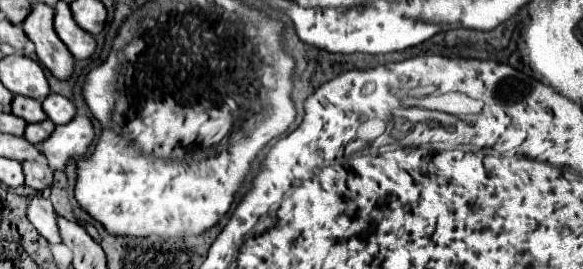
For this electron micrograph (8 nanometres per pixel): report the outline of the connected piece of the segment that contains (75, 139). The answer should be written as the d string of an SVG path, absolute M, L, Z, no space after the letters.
M75 116L65 126L55 126L53 136L45 140L45 144L37 144L41 154L45 156L49 168L63 170L65 162L71 156L85 154L87 146L93 140L93 124L87 116Z

